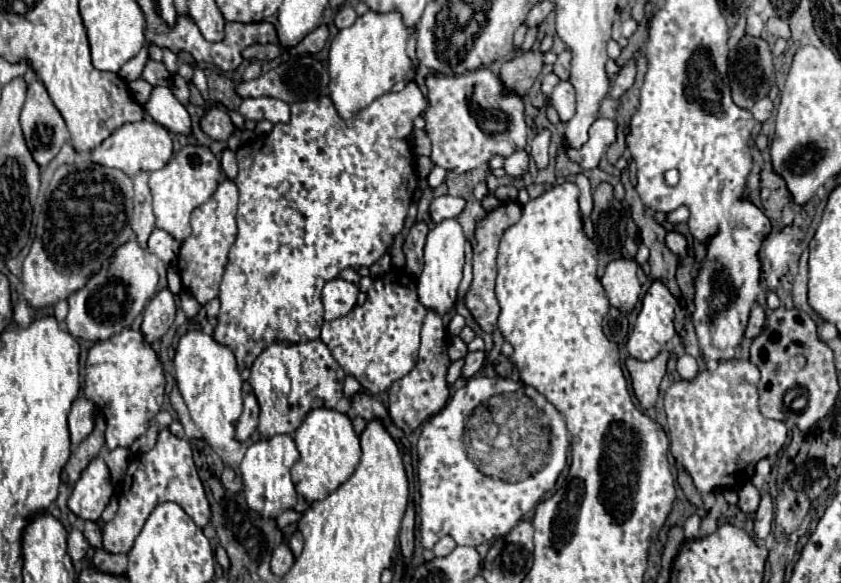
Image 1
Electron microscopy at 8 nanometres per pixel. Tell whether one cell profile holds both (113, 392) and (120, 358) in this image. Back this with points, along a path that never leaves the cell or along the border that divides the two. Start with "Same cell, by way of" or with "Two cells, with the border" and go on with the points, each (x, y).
Same cell, by way of (121, 383)

